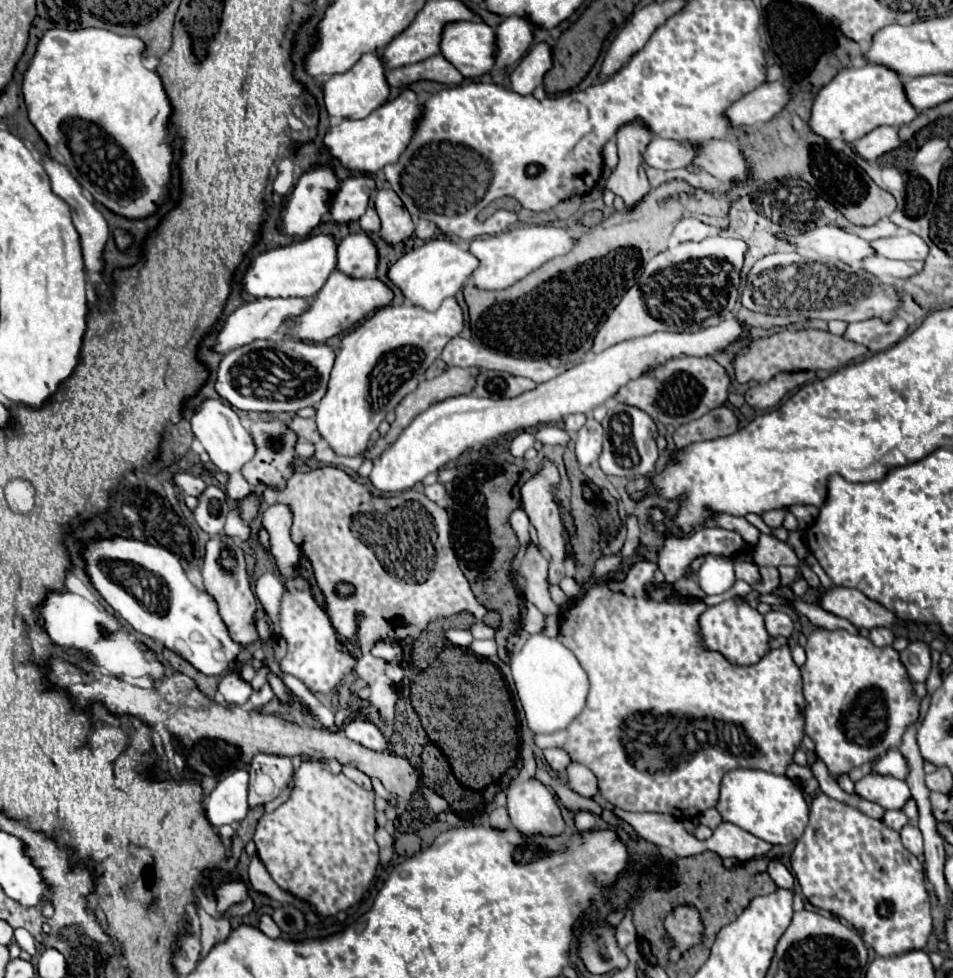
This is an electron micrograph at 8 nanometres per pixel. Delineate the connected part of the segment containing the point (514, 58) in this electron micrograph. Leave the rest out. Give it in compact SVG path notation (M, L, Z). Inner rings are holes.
M506 18L496 28L494 68L516 64L532 44L532 24L526 18Z

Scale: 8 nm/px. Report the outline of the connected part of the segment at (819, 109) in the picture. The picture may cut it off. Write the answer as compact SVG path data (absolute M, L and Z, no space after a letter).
M864 64L860 68L848 68L838 72L814 98L812 114L810 114L810 130L824 140L842 138L844 142L852 144L854 140L862 138L876 126L888 124L900 128L916 118L916 110L908 102L902 90L902 80L896 72L878 66L878 64Z

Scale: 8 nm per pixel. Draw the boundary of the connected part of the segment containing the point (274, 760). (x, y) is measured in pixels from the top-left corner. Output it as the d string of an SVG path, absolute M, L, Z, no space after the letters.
M256 754L250 764L250 786L248 804L254 808L274 800L282 790L288 788L292 778L292 760L270 754Z

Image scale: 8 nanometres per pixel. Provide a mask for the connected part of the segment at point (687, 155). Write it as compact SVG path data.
M654 138L644 154L644 164L652 168L662 168L662 170L674 170L674 168L686 168L692 158L694 158L694 146L690 142L678 142L678 140L664 140L664 138Z

